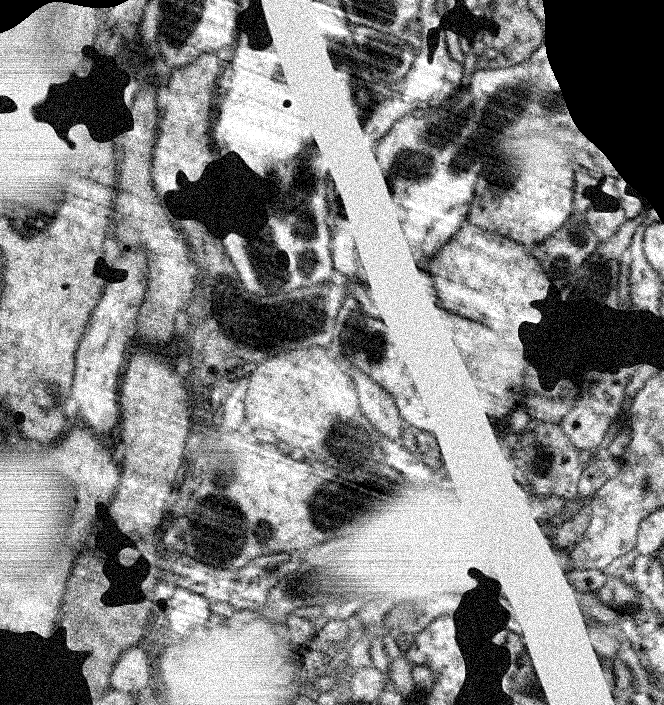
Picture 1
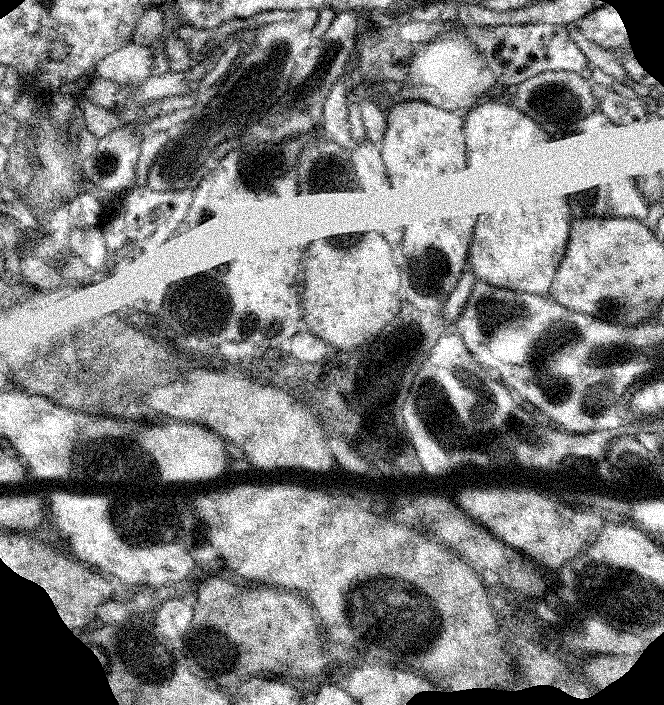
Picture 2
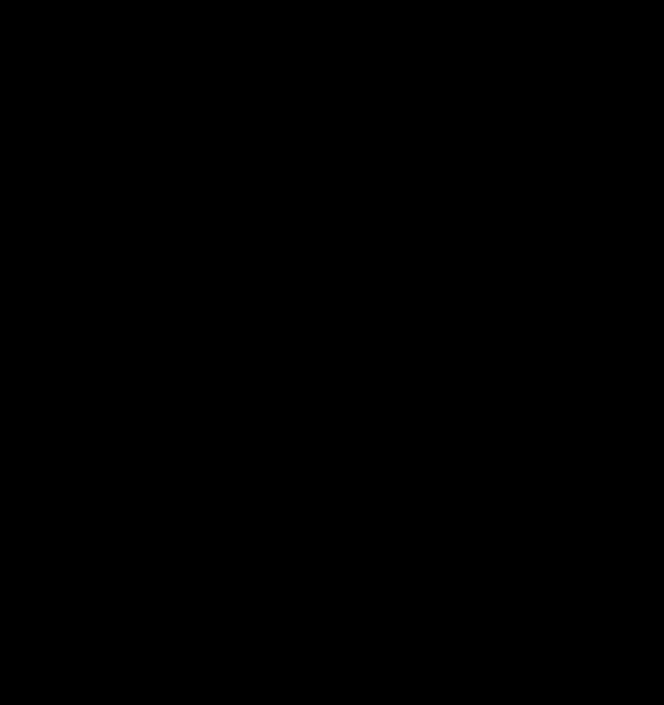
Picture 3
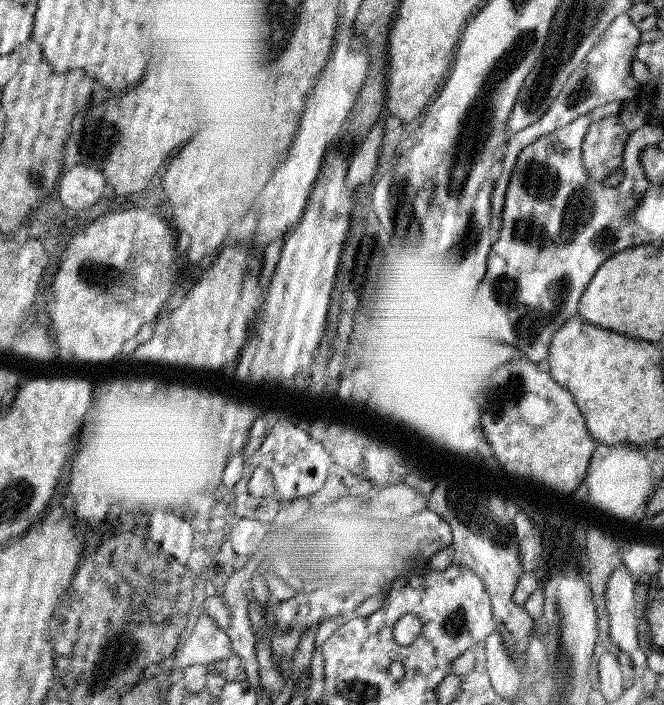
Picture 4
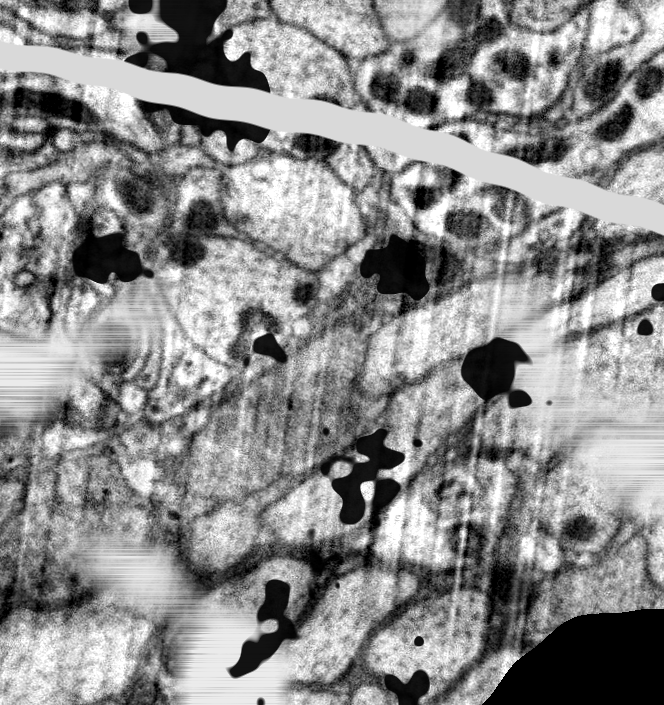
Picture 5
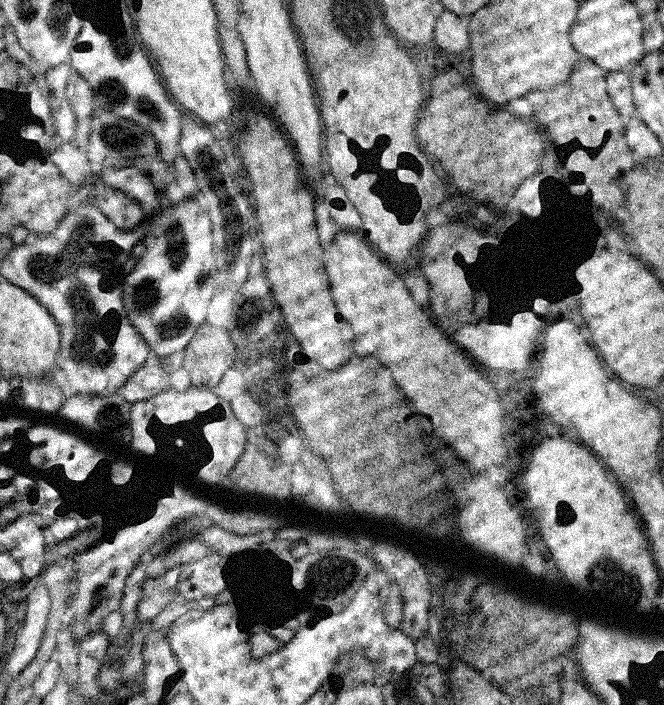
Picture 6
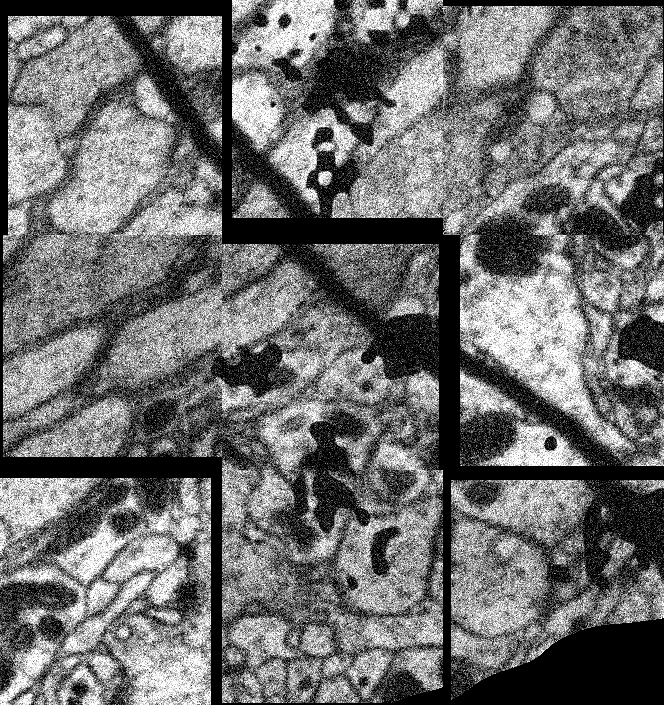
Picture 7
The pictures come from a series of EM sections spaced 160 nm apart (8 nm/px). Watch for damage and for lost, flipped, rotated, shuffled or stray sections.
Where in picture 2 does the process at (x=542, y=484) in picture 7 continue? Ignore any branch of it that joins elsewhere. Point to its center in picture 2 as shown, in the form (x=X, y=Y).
(x=424, y=149)

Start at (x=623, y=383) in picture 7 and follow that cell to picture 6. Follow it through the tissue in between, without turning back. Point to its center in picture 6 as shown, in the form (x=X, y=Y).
(x=208, y=578)

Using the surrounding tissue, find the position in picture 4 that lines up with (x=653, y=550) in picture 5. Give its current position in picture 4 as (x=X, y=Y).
(x=91, y=59)

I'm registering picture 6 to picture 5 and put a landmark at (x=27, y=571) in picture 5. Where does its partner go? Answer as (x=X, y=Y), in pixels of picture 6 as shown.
(x=555, y=669)

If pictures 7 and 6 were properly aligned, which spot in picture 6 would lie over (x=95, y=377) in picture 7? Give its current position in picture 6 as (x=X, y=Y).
(x=241, y=81)

